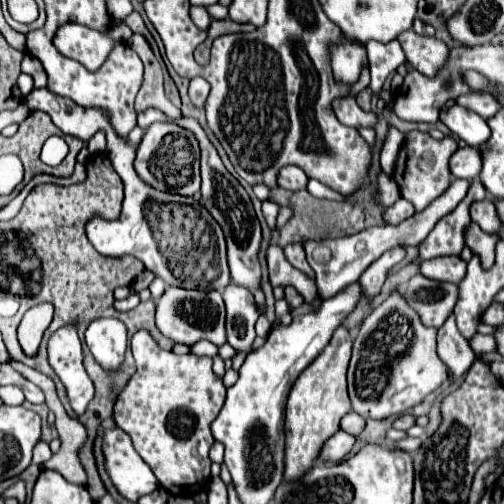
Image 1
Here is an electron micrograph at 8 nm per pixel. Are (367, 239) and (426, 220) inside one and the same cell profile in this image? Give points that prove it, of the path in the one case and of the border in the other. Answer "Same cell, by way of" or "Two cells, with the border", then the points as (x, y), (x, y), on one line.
Same cell, by way of (397, 235)

